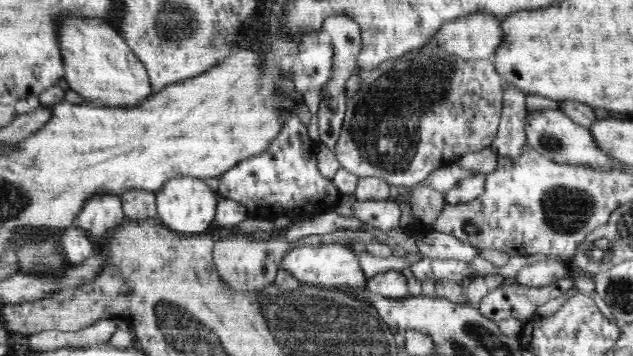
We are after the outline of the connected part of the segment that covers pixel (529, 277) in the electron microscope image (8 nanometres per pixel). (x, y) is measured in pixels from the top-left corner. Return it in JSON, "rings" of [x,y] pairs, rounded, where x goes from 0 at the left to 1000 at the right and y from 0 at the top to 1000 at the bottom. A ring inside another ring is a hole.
{"rings":[[[869,725],[844,742],[828,747],[817,770],[812,787],[826,803],[839,809],[856,809],[882,792],[882,787],[896,781],[899,758],[893,730]]]}

